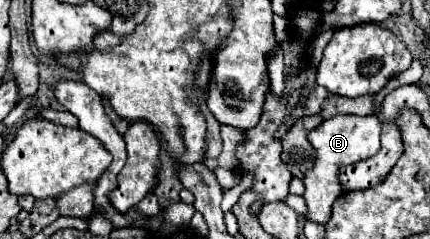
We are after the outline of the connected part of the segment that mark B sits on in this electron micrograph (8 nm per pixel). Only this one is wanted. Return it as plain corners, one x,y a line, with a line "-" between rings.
376,115
330,117
308,135
308,141
316,149
314,169
308,171
304,177
304,187
306,187
304,199
308,203
308,219
316,221
316,223
328,223
330,213
332,213
332,203
342,193
342,189
336,189
336,171
344,165
354,165
354,163
370,159
378,153
378,149
380,149
380,121

